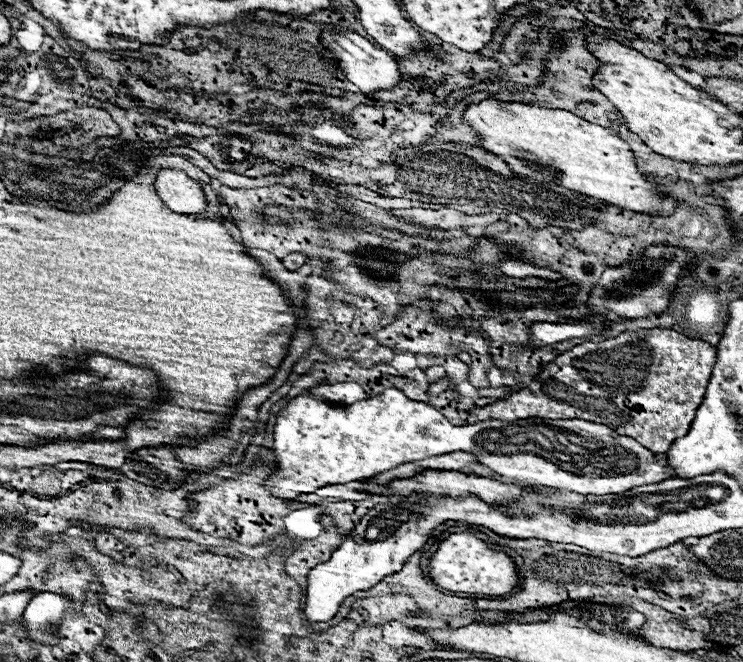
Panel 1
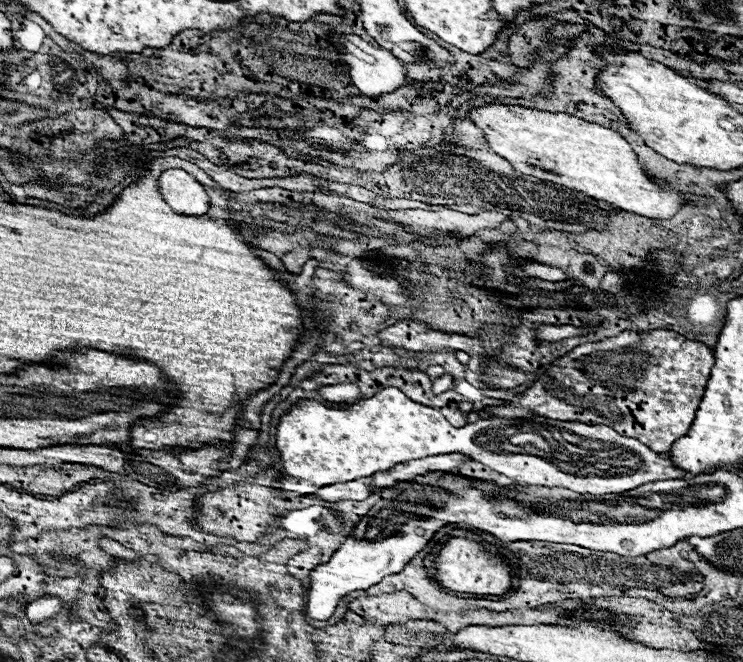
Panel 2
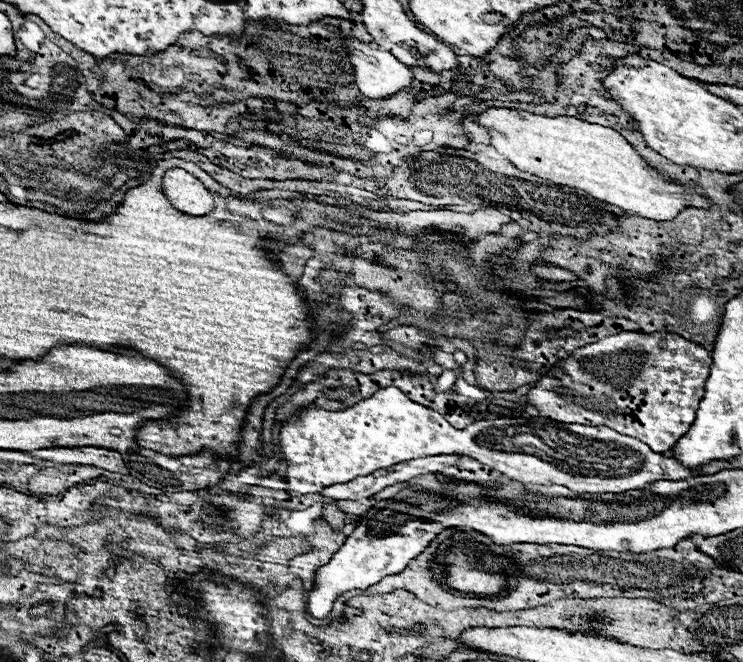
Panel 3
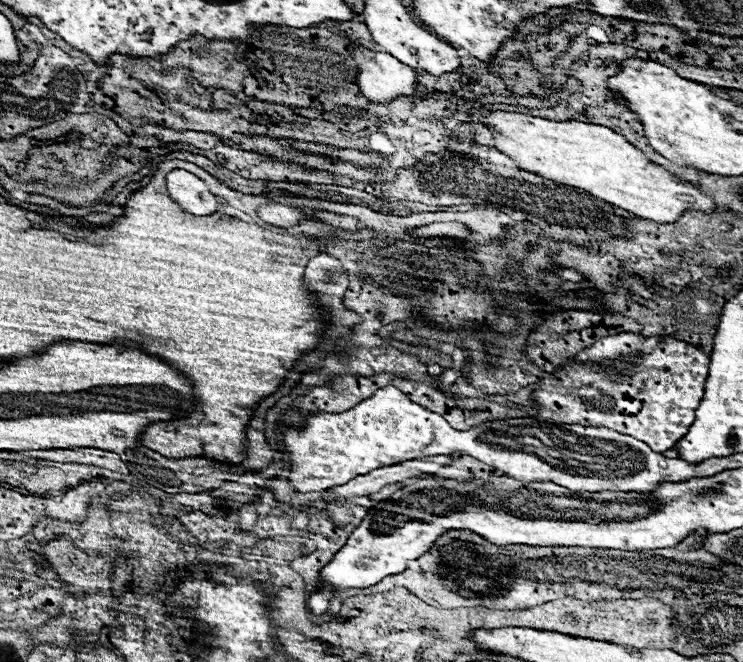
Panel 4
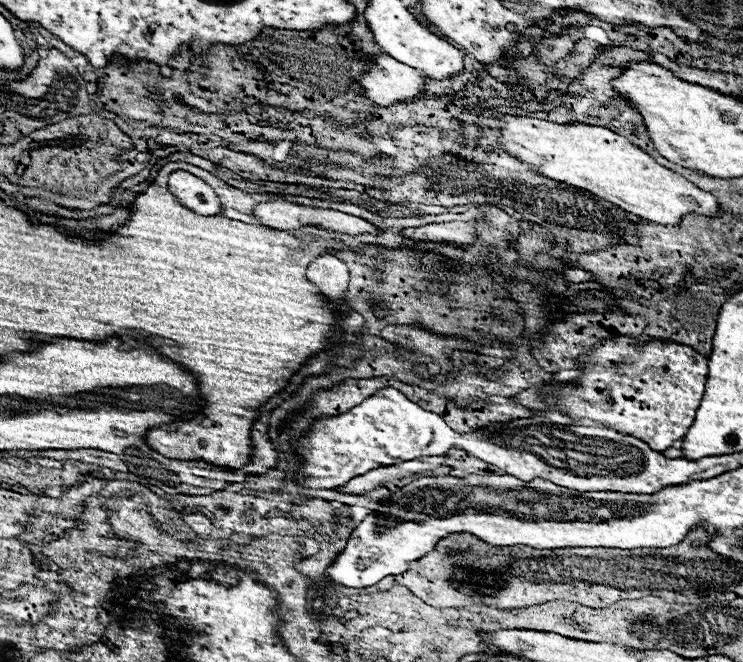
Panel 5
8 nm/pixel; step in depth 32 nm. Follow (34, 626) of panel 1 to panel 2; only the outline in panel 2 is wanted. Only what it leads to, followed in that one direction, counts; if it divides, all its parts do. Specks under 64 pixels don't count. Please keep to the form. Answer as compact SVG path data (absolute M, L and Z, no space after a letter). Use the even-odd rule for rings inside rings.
M44 596L44 598L38 598L36 602L28 604L28 608L26 608L26 616L28 616L32 622L48 620L48 618L56 616L56 614L58 614L58 610L60 610L62 606L64 606L64 604L62 604L58 598Z

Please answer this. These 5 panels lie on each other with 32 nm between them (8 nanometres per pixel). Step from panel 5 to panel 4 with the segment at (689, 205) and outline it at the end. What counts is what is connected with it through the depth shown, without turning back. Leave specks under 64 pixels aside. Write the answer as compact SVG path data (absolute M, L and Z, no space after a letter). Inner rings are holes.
M500 110L490 112L486 116L486 124L490 124L490 130L494 132L496 148L516 160L520 168L558 184L582 188L592 196L606 200L638 218L672 224L686 210L712 214L716 208L712 196L654 164L642 150L606 126L578 120L554 122Z

